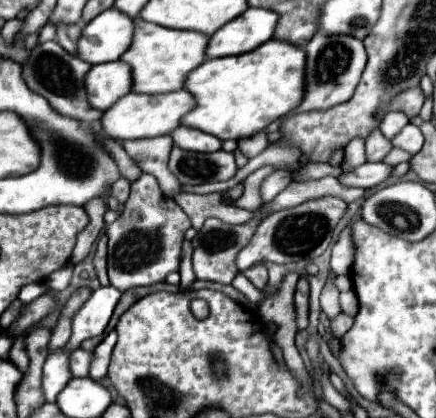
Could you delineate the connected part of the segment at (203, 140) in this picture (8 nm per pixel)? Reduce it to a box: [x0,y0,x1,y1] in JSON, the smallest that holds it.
[172,127,222,153]

